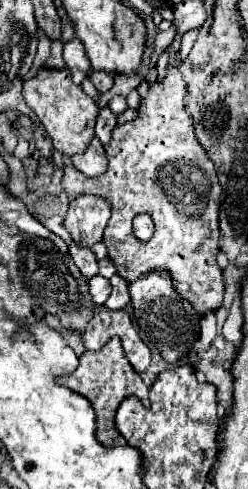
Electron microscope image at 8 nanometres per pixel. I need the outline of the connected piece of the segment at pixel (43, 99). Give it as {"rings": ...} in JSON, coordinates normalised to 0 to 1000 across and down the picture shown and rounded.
{"rings":[[[161,139],[153,151],[97,164],[89,192],[97,192],[105,213],[145,229],[145,237],[177,254],[185,274],[210,282],[210,294],[242,315],[290,323],[298,315],[331,315],[363,299],[403,221],[363,196],[339,192],[323,176],[290,168],[290,151],[266,139],[250,143]]]}

